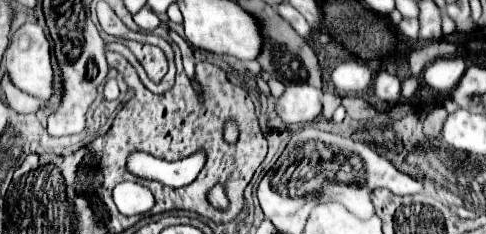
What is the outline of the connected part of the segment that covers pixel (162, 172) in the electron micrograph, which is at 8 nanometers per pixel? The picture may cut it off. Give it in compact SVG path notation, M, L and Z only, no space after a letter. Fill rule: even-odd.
M134 151L128 157L128 171L132 175L152 179L174 189L190 185L198 177L202 167L204 167L204 153L196 153L172 163L156 159L142 151Z

